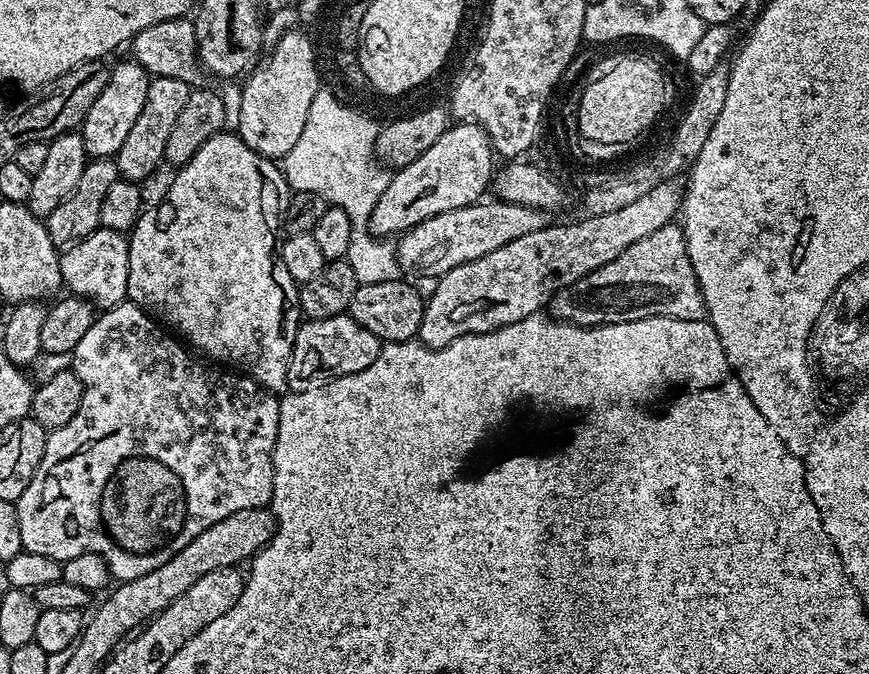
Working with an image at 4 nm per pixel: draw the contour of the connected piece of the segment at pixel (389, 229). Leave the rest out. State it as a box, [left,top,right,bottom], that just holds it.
[368,121,494,238]

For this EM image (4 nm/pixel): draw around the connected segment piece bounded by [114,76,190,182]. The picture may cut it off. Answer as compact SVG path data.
M157 76L149 79L142 114L138 114L134 127L126 137L126 142L122 142L122 150L118 150L114 157L116 171L123 179L143 182L142 180L146 179L159 164L162 164L166 150L166 138L170 138L170 129L174 126L178 113L182 111L182 106L186 106L189 91L189 84L178 78Z

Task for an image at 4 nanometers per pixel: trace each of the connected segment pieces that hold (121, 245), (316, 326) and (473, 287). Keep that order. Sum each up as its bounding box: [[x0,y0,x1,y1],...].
[[60,227,130,309],[288,314,382,392],[418,179,684,348]]

